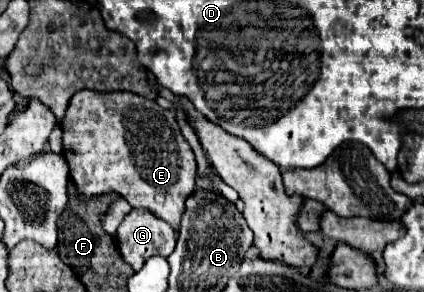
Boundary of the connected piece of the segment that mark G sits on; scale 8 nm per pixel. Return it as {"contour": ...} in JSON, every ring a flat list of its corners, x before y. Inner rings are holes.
{"contour":[[132,210,116,230,118,250,126,264,136,272,148,256,168,256,176,244,176,232,164,220,158,220,150,210]]}

